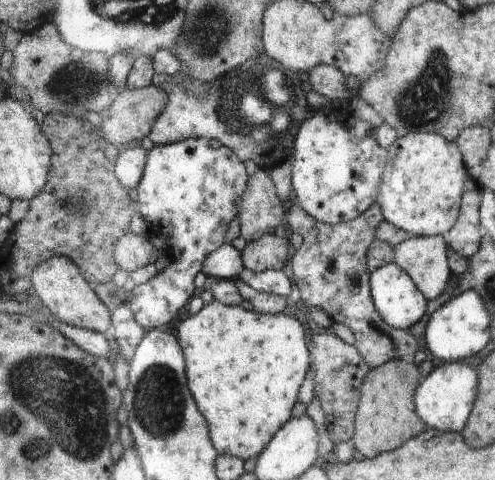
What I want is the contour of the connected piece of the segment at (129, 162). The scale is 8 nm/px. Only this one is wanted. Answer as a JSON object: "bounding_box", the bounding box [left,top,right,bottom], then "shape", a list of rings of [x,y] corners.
{"bounding_box":[116,144,150,188],"shape":[[[141,144],[124,148],[116,163],[116,173],[120,181],[129,188],[138,188],[143,180],[150,151]]]}

